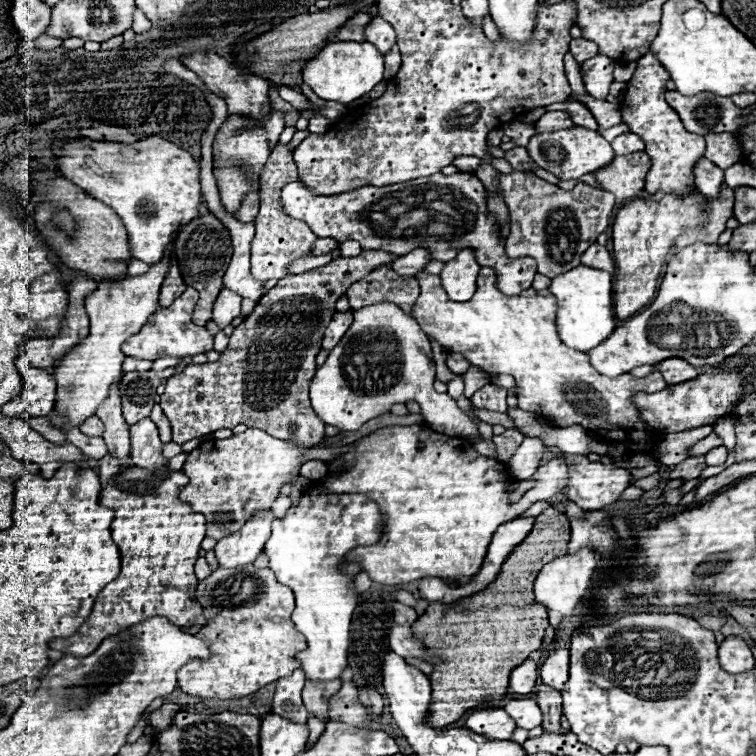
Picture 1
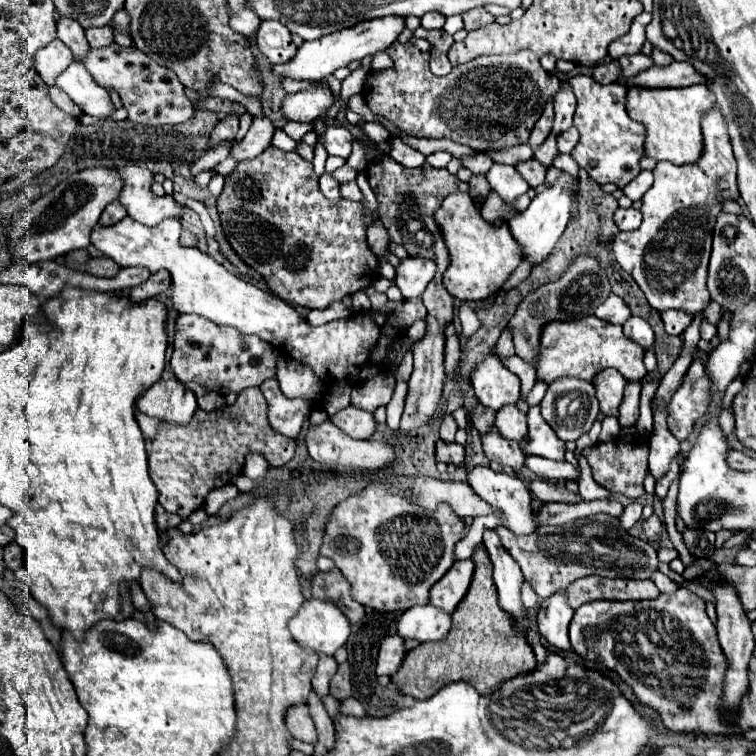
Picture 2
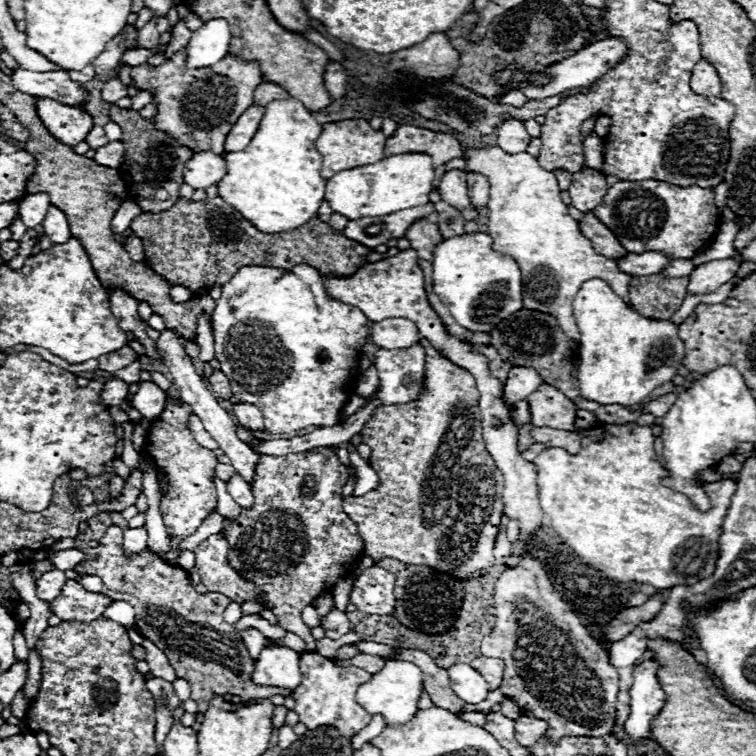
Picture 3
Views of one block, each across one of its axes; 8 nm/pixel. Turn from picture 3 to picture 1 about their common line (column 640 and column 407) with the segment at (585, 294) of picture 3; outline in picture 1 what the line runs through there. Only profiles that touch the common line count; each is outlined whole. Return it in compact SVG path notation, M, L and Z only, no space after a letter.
M390 302L372 304L368 308L360 308L354 312L354 324L348 328L346 336L338 342L338 346L330 352L328 360L316 370L312 382L310 382L310 402L314 412L330 426L336 426L340 430L358 430L362 424L366 424L372 418L382 416L384 412L390 412L392 404L404 404L408 400L418 400L422 414L426 418L428 428L434 432L442 432L446 436L460 436L460 438L474 438L482 440L478 432L478 424L474 418L466 416L448 394L438 394L434 390L434 360L432 360L432 348L428 336L422 332L418 322L408 316L402 308Z

